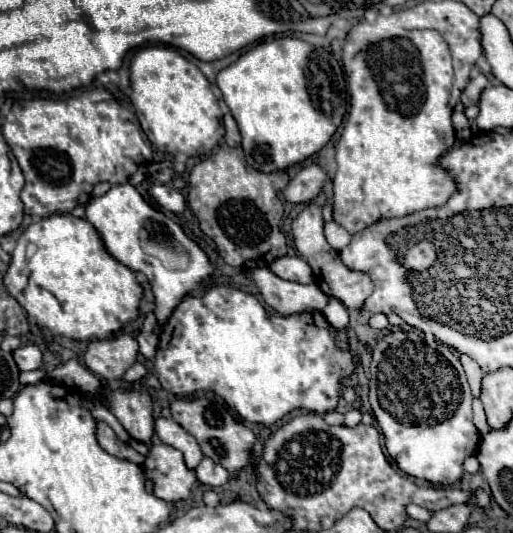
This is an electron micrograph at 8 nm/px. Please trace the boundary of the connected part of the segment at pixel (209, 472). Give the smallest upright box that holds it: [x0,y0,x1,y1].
[194,458,230,486]

